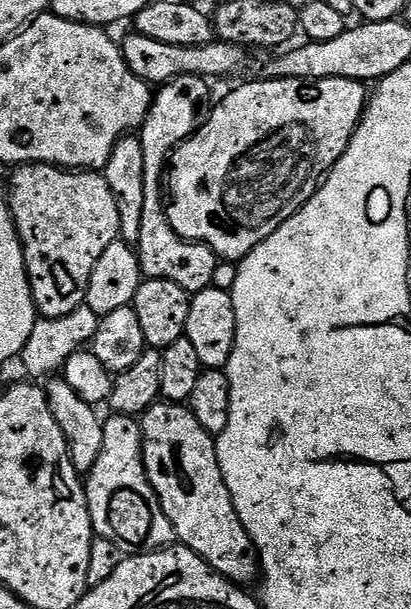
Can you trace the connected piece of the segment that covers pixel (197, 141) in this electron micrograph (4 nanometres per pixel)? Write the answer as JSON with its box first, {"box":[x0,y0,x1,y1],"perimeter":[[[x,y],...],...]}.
{"box":[164,78,368,262],"perimeter":[[[261,78],[251,84],[242,84],[234,88],[214,109],[210,117],[201,121],[200,127],[190,139],[178,145],[168,157],[168,203],[164,211],[172,230],[185,240],[194,240],[198,244],[207,244],[214,253],[223,261],[237,262],[243,260],[247,254],[268,234],[272,234],[292,214],[296,214],[314,196],[324,177],[334,169],[336,162],[344,154],[344,150],[350,145],[352,134],[358,129],[362,120],[362,114],[366,111],[368,88],[363,81],[349,80],[348,78],[324,78],[323,80],[271,80]]]}

